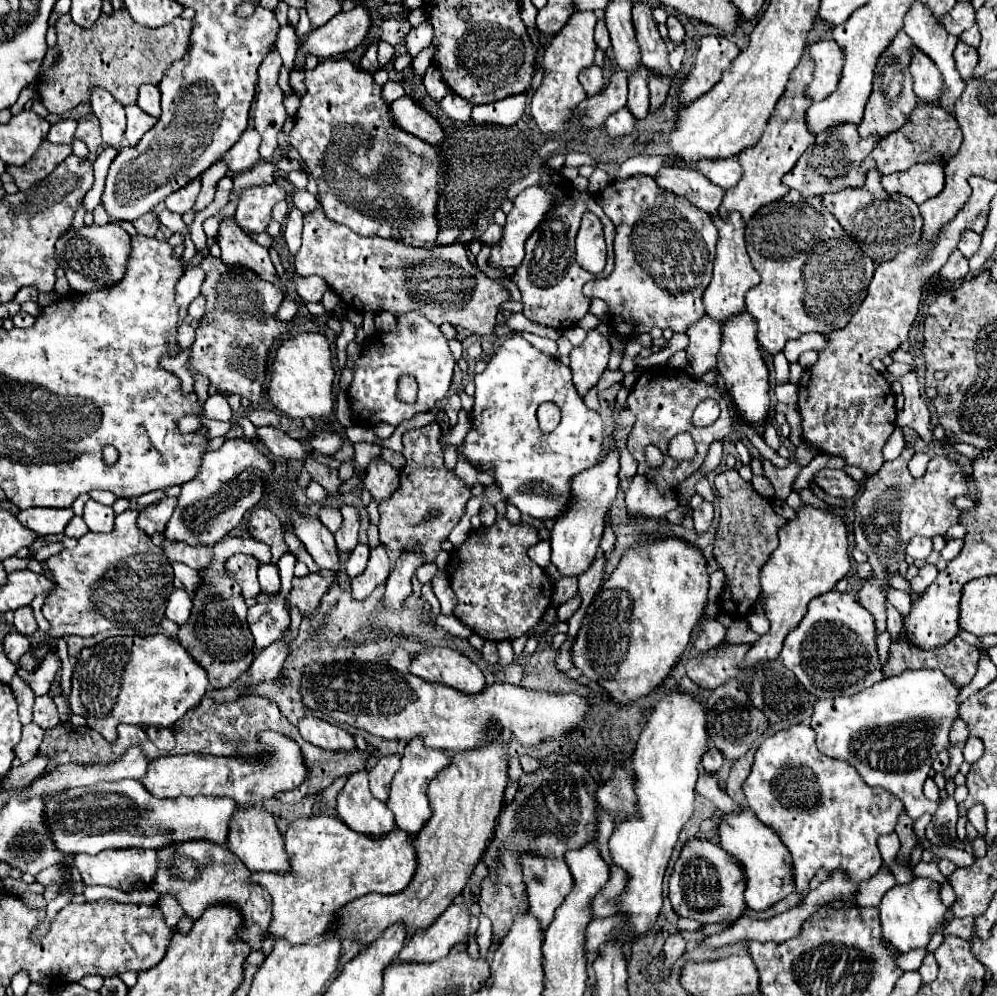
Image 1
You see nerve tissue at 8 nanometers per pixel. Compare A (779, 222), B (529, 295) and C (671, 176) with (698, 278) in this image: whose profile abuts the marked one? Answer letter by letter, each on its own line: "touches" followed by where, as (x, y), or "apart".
A: apart
B: touches (614, 235)
C: touches (681, 196)

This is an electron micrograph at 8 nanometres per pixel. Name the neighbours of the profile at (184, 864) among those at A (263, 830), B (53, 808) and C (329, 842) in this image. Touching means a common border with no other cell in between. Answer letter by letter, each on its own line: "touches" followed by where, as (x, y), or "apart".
A: touches (238, 858)
B: touches (193, 840)
C: touches (271, 900)

